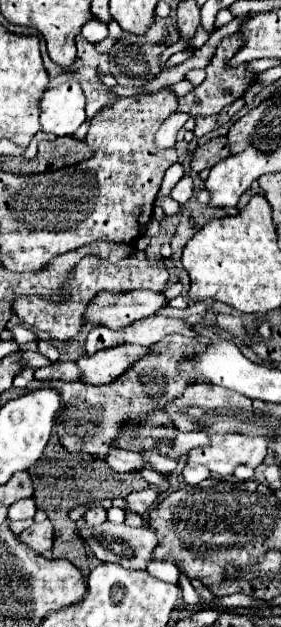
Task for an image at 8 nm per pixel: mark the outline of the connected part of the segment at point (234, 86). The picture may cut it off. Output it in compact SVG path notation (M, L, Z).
M233 34L221 40L221 44L217 46L215 56L211 58L211 66L205 68L207 78L201 86L197 86L195 90L191 90L189 94L185 94L183 98L179 98L179 108L175 112L187 112L187 116L197 118L197 116L215 116L219 114L225 106L229 106L231 102L235 102L237 98L243 98L245 92L249 90L249 86L257 80L257 74L247 70L247 64L241 64L239 68L227 68L231 56L235 56L235 52L243 46L243 38Z

